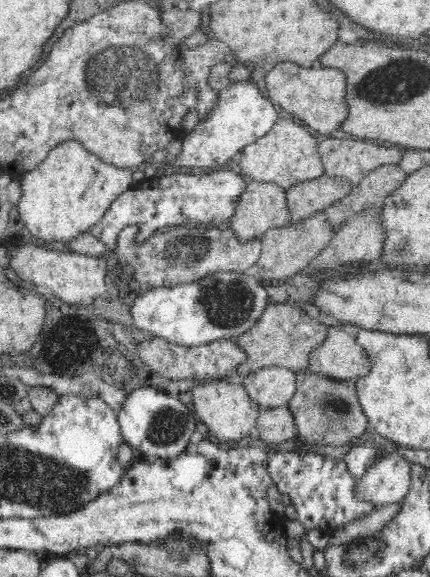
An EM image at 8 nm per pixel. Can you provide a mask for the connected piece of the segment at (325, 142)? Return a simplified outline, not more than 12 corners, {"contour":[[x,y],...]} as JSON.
{"contour":[[320,136],[325,173],[356,185],[402,151],[361,137]]}

